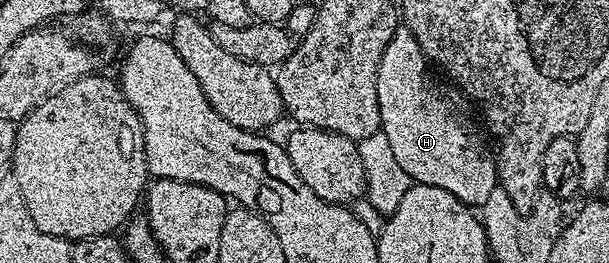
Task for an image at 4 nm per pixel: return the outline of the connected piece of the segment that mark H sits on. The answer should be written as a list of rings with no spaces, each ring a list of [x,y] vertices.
[[[407,28],[397,29],[382,52],[376,77],[380,125],[398,164],[417,183],[450,192],[469,208],[483,208],[486,196],[498,189],[496,159],[484,154],[484,142],[472,126],[460,119],[448,98],[435,94],[424,75],[426,59],[418,40]]]

